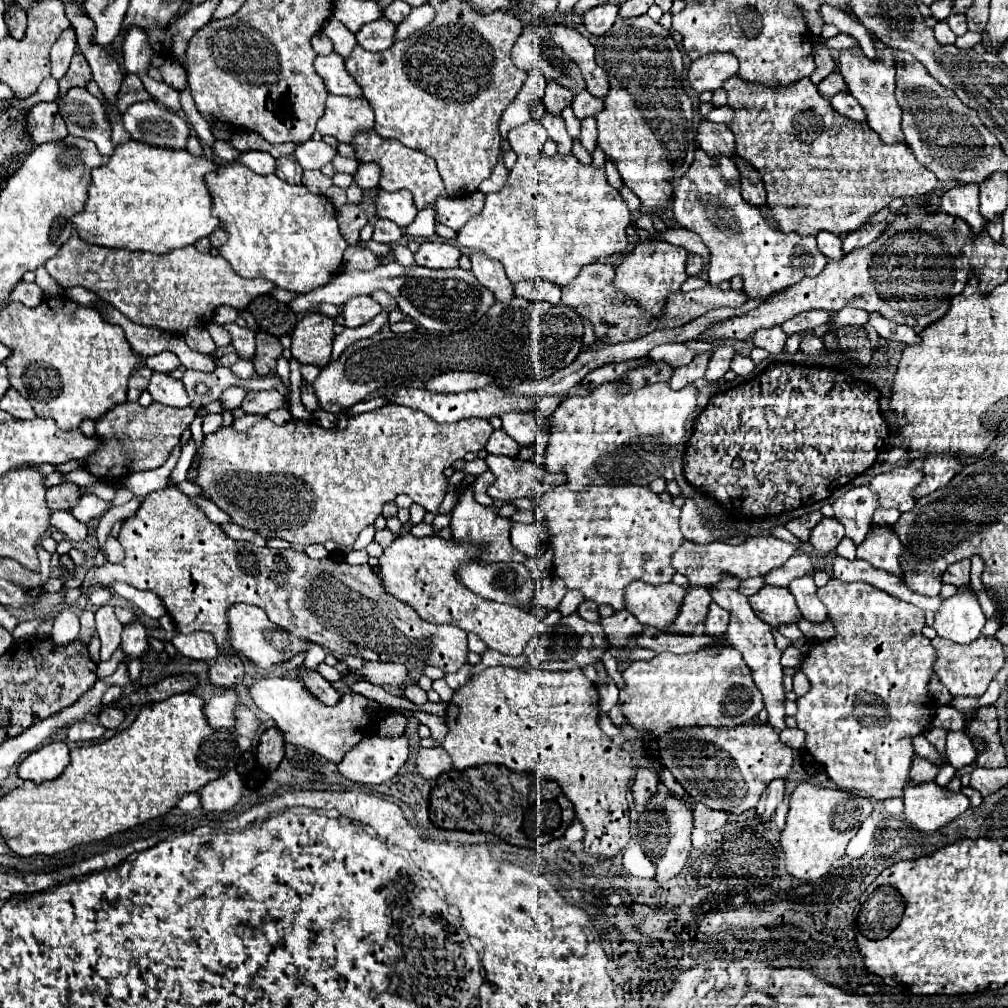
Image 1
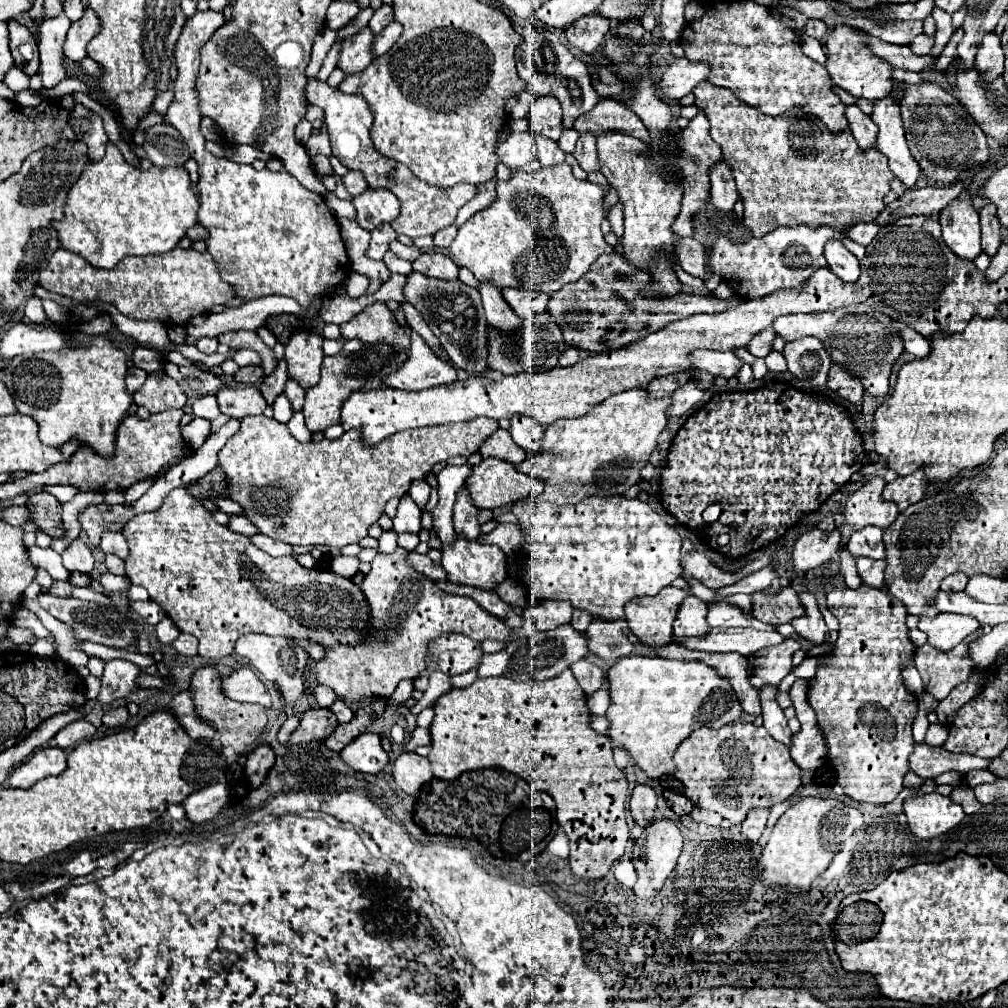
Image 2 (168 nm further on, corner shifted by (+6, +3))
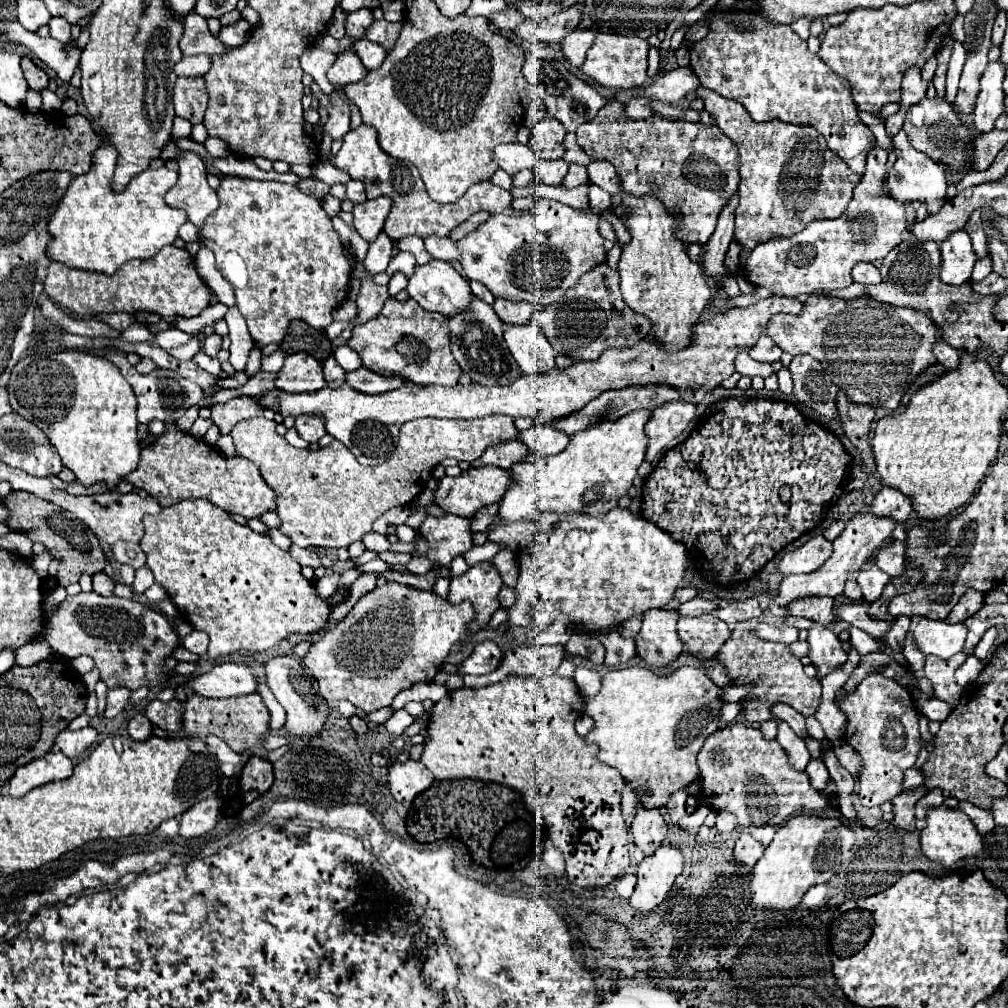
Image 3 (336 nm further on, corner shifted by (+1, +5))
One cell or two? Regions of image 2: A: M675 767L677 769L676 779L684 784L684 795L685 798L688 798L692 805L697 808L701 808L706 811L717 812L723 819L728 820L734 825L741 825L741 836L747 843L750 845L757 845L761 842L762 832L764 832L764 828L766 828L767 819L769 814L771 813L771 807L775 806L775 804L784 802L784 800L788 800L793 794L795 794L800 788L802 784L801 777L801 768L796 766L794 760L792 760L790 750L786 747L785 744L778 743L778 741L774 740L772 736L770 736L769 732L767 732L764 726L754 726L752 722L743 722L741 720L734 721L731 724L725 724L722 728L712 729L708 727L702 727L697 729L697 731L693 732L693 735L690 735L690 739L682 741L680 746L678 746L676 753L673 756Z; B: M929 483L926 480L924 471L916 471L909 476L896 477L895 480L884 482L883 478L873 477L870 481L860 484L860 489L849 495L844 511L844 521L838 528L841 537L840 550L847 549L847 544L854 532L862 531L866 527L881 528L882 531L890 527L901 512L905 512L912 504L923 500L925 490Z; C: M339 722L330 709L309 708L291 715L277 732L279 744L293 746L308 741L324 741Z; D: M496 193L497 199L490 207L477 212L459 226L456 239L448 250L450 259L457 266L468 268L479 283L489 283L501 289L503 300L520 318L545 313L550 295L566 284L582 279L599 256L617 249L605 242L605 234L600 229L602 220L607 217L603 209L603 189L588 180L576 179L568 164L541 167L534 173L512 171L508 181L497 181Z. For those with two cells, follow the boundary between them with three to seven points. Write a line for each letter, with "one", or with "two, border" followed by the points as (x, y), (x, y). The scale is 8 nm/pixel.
A: two, border (770, 808), (753, 809), (741, 824)
B: two, border (887, 482), (882, 488), (881, 497), (892, 502), (899, 512)
C: two, border (298, 713), (297, 725), (289, 735), (286, 743)
D: two, border (500, 288), (506, 286), (517, 287), (525, 291), (535, 291), (549, 295)

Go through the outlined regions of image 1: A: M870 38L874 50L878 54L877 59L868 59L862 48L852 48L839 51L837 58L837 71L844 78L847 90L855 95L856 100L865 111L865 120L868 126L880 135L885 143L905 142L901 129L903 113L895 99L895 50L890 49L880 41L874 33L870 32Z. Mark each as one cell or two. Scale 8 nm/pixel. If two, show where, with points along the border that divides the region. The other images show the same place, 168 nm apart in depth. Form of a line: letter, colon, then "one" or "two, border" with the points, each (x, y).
A: one

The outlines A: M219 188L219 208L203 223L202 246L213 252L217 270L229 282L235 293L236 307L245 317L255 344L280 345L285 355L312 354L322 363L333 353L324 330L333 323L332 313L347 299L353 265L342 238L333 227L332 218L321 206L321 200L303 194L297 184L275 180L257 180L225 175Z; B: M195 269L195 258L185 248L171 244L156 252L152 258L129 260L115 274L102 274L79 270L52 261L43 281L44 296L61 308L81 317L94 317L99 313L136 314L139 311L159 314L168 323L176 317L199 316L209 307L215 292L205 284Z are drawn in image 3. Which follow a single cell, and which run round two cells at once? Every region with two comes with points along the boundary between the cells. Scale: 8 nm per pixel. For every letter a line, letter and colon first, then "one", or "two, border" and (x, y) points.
A: two, border (323, 331), (315, 329), (304, 320), (296, 318), (287, 326), (279, 344)
B: one

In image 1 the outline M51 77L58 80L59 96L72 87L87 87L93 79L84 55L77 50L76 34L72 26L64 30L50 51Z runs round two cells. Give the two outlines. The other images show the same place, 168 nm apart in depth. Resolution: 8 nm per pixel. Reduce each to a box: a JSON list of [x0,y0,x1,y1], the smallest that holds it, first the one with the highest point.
[[50,26,76,80],[58,50,92,96]]

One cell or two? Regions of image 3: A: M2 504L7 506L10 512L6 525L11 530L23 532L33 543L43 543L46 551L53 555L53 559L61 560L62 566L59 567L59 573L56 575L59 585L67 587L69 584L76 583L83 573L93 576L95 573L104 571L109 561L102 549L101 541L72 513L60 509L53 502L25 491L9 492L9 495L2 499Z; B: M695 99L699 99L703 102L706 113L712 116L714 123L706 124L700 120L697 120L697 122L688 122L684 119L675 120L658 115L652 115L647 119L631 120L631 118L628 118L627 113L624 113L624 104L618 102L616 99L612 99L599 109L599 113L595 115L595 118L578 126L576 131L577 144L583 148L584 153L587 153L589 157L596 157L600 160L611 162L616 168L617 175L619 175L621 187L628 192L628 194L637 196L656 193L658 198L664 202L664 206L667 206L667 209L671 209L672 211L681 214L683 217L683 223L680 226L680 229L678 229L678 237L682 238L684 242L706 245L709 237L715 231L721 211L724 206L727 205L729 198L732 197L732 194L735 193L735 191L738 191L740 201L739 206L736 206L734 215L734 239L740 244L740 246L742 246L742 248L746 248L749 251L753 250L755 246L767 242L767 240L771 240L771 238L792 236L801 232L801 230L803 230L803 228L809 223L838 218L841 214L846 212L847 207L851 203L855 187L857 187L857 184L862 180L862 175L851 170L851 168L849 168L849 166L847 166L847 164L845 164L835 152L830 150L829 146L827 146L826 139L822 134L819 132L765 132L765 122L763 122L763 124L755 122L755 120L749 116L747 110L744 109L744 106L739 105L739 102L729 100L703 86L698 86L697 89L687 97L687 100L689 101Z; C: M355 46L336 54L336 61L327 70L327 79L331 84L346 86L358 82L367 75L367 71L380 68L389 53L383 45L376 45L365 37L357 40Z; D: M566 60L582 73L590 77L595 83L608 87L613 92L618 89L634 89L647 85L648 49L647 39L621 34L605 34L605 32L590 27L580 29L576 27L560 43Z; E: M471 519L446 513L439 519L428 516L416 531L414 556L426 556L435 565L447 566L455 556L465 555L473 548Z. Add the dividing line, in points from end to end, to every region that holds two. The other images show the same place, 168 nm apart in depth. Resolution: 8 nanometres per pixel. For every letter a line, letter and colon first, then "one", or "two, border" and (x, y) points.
A: one
B: two, border (714, 122), (737, 148), (738, 190)
C: two, border (351, 49), (359, 59), (368, 70)
D: two, border (599, 30), (591, 43), (591, 47), (586, 52), (585, 59), (580, 67)
E: one

